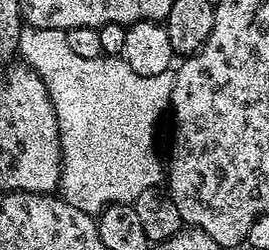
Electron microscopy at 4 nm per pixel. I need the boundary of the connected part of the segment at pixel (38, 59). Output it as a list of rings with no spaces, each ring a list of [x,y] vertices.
[[[22,26],[17,50],[24,66],[32,67],[35,74],[45,82],[55,117],[59,121],[61,138],[60,194],[71,205],[96,216],[105,207],[116,203],[133,204],[139,193],[158,186],[163,179],[163,159],[157,156],[157,122],[161,114],[170,110],[172,70],[158,75],[140,75],[121,57],[78,57],[67,46],[65,32],[59,29],[39,29]]]

